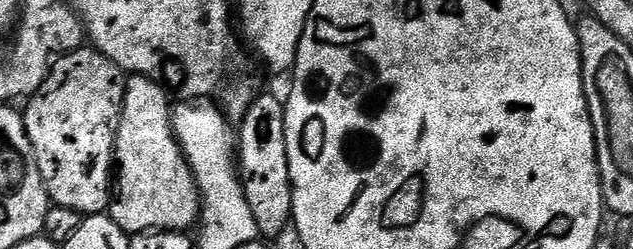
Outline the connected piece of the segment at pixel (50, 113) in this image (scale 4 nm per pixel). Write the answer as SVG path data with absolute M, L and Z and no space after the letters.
M94 48L73 50L55 59L43 87L32 94L26 103L23 123L27 139L33 144L37 168L47 189L47 197L61 208L73 208L77 213L90 216L104 213L113 201L113 159L115 137L119 131L119 117L123 111L125 74L104 54Z

